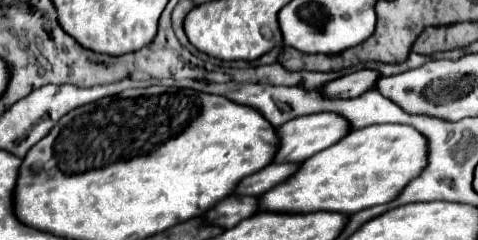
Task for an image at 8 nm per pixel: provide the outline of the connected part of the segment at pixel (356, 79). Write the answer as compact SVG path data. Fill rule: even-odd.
M357 70L351 72L343 78L337 78L329 84L325 84L321 90L323 94L327 94L329 98L355 98L367 90L375 88L375 82L379 80L379 72L377 70Z

